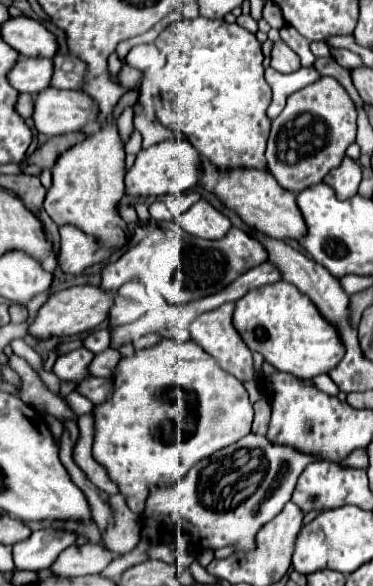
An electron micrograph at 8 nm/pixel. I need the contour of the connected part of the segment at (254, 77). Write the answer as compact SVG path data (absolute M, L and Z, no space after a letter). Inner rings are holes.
M182 18L172 22L162 34L156 38L158 50L166 56L166 66L154 78L158 86L160 106L156 108L156 118L176 132L182 132L190 144L212 162L220 172L232 172L236 168L254 168L266 170L266 140L270 134L272 120L266 116L266 108L272 98L272 90L264 80L264 54L262 44L256 40L252 32L242 28L240 24L228 24L224 18Z

